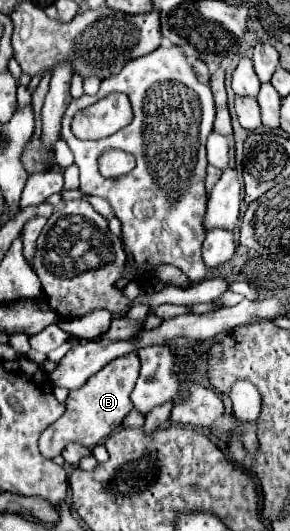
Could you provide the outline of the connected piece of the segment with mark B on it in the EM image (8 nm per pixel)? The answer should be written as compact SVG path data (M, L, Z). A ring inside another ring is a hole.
M128 353L110 361L104 369L92 375L82 387L72 389L66 399L66 413L52 425L48 425L40 435L40 453L48 459L54 459L62 453L62 449L70 441L78 441L88 449L96 447L102 439L106 439L112 431L120 429L124 417L132 411L132 387L138 379L140 359L136 353Z

